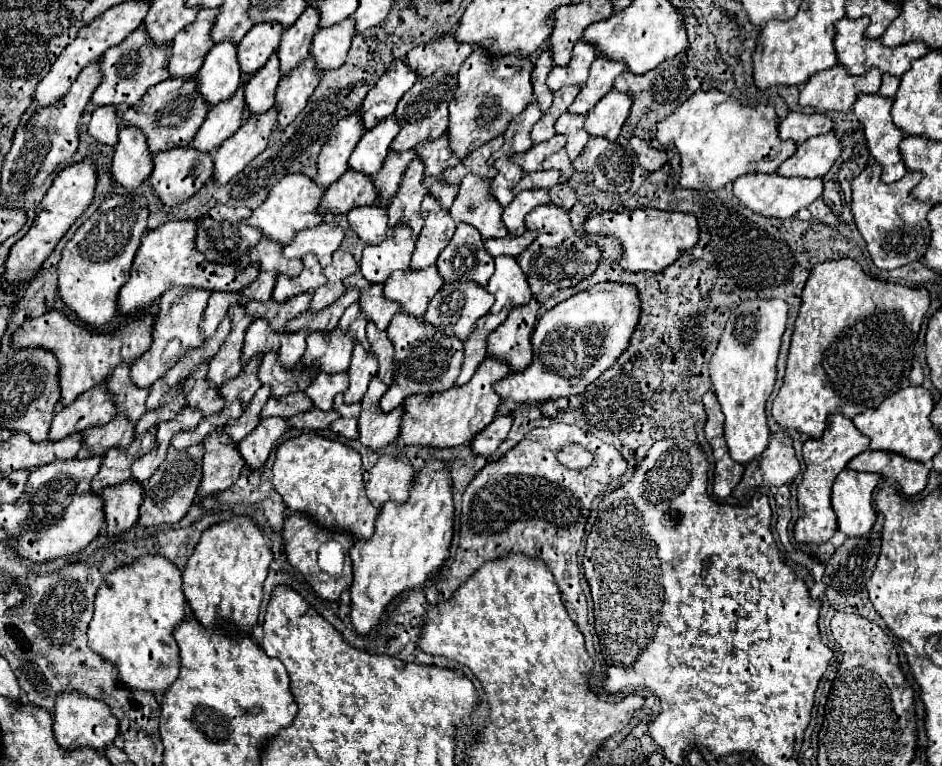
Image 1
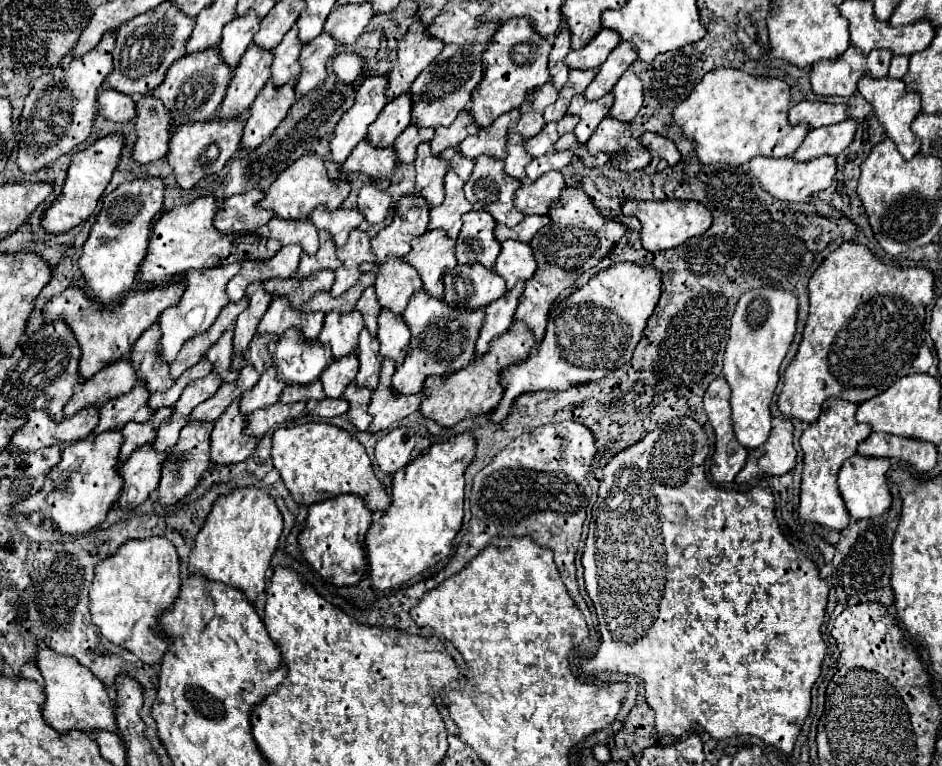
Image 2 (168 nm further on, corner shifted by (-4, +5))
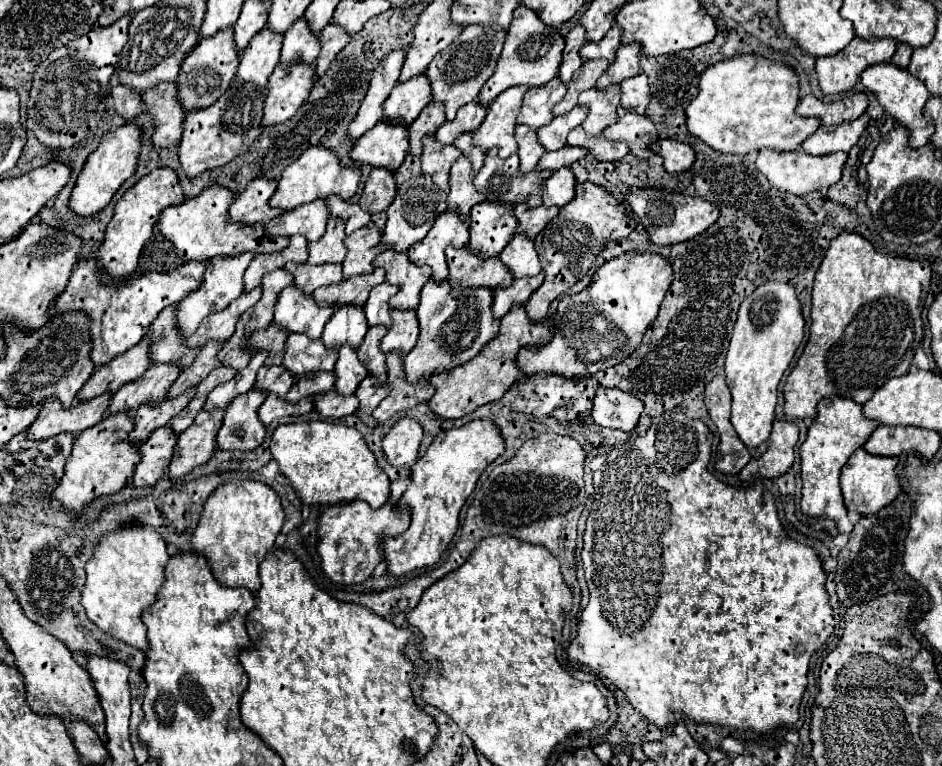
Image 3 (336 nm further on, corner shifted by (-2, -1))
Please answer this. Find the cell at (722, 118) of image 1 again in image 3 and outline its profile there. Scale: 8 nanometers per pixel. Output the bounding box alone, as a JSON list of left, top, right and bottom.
[686,54,822,154]

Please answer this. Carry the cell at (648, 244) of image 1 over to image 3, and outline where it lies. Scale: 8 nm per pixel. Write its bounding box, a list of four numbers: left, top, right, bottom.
[626,188,720,246]

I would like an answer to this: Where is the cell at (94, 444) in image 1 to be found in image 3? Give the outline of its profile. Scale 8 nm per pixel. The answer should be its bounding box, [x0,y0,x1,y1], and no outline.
[108,364,180,414]

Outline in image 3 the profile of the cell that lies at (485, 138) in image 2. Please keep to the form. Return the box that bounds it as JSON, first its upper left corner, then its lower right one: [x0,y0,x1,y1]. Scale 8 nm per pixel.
[474,86,526,158]

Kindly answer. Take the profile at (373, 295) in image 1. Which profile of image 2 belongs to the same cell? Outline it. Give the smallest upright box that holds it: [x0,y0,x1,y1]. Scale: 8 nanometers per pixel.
[360,260,422,316]

